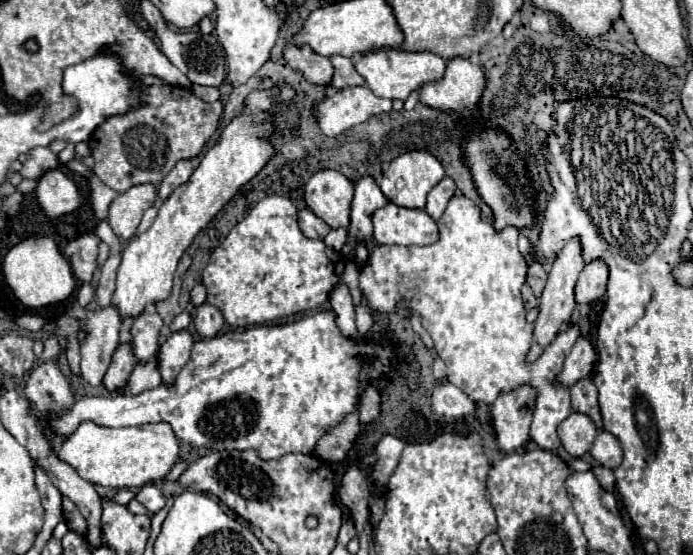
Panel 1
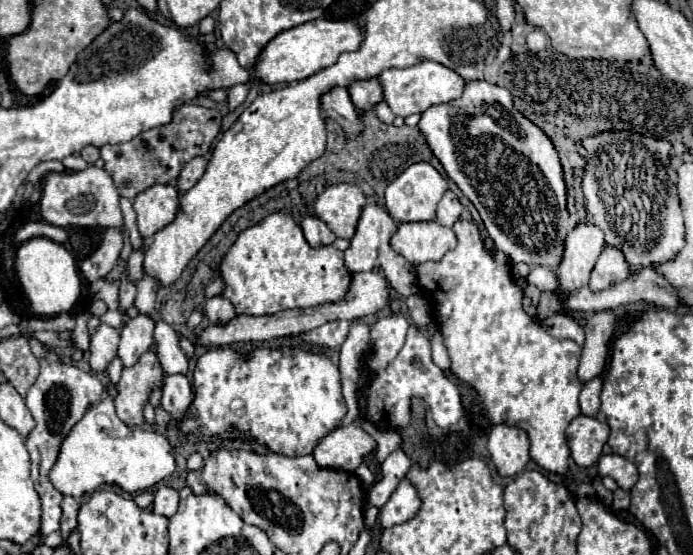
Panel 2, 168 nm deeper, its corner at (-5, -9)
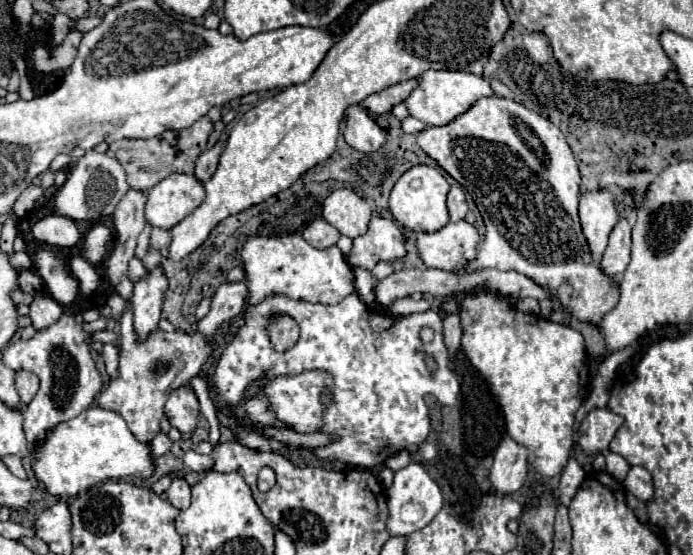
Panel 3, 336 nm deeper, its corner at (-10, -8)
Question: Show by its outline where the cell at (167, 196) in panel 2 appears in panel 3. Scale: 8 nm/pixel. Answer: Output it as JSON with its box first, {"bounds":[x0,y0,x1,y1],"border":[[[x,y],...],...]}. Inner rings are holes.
{"bounds":[145,174,203,230],"border":[[[171,174],[147,192],[145,218],[151,226],[169,230],[187,218],[203,198],[203,184],[195,176]]]}

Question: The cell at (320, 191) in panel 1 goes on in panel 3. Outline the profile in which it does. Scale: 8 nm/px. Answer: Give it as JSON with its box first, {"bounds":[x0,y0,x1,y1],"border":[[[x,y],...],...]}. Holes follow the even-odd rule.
{"bounds":[323,188,373,238],"border":[[[349,188],[331,192],[323,202],[323,218],[343,236],[357,238],[367,232],[373,204]]]}

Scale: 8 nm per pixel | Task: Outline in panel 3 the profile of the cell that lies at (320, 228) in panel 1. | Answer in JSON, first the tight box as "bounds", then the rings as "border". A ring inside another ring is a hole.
{"bounds":[303,218,341,248],"border":[[[317,218],[317,220],[313,220],[313,222],[305,228],[303,238],[305,238],[311,246],[315,246],[315,248],[329,248],[329,246],[337,244],[337,240],[341,238],[341,234],[339,234],[339,230],[333,228],[329,222],[325,222],[323,218]]]}

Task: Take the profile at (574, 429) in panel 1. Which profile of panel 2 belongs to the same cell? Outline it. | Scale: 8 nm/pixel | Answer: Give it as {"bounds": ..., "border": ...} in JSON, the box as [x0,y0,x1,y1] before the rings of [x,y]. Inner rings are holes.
{"bounds":[566,415,610,467],"border":[[[578,415],[566,429],[568,445],[572,451],[572,459],[580,467],[590,467],[598,461],[604,443],[608,441],[610,427],[594,417]]]}

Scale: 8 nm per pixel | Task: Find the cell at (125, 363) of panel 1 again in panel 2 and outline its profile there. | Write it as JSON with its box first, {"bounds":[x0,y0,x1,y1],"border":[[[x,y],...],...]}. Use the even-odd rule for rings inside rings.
{"bounds":[118,313,154,367],"border":[[[138,313],[134,319],[128,319],[120,333],[118,347],[118,357],[122,359],[122,365],[124,367],[134,365],[140,359],[140,355],[150,349],[152,343],[154,343],[154,319],[144,313]]]}

